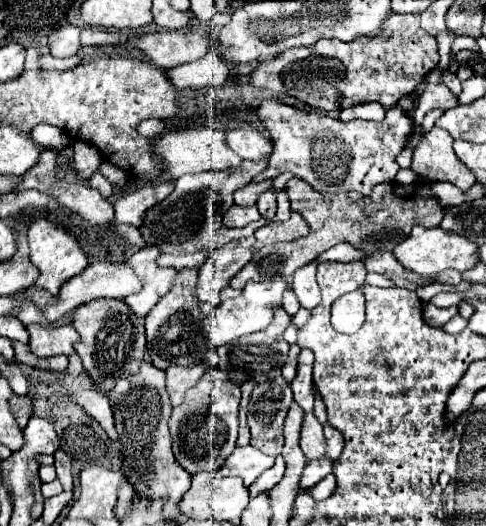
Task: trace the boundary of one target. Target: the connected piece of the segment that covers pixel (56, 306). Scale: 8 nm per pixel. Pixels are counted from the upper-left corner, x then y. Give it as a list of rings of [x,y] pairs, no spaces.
[[[97,261],[85,267],[83,273],[71,277],[59,291],[59,295],[51,295],[45,289],[33,289],[29,287],[27,291],[19,293],[19,297],[29,299],[33,303],[37,303],[37,307],[45,313],[45,317],[49,321],[55,321],[59,317],[63,317],[65,313],[77,309],[79,305],[85,305],[87,301],[95,301],[95,299],[103,299],[103,297],[111,297],[111,299],[125,299],[129,297],[129,293],[137,293],[141,289],[141,281],[137,279],[137,275],[133,273],[133,269],[129,269],[129,261],[123,263],[107,263],[107,261]]]

